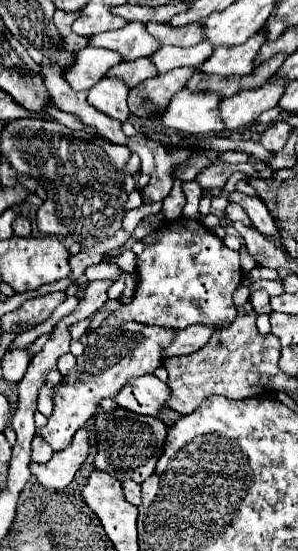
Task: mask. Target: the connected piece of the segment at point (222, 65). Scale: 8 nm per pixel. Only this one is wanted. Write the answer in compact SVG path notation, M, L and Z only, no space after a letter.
M263 29L255 35L251 35L243 45L235 45L231 49L219 47L215 49L213 57L207 59L197 71L203 71L207 75L219 75L219 77L233 77L233 75L247 75L255 67L255 57L261 49L261 45L267 41Z

